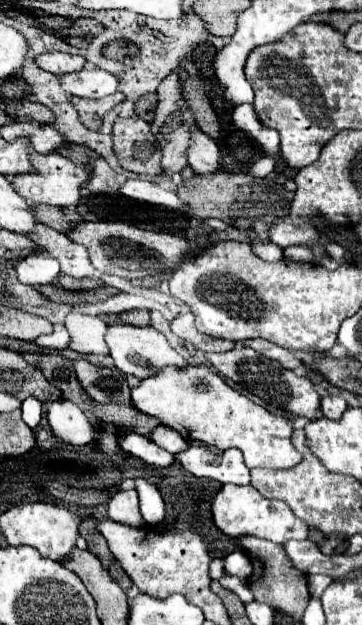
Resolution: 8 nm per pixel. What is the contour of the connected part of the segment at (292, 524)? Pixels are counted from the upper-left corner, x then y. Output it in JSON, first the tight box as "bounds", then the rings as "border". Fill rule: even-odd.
{"bounds":[211,483,309,543],"border":[[[225,483],[211,501],[211,511],[215,525],[229,537],[243,537],[253,535],[259,539],[267,539],[273,543],[285,543],[289,539],[307,539],[309,527],[293,515],[293,511],[275,499],[265,499],[253,485],[241,487],[233,483]]]}

